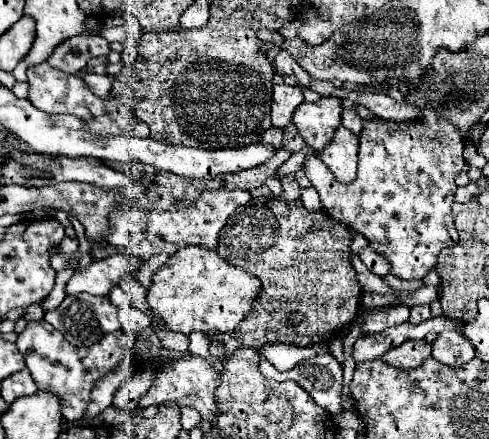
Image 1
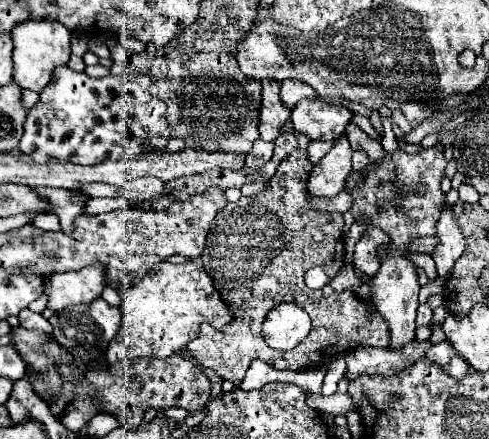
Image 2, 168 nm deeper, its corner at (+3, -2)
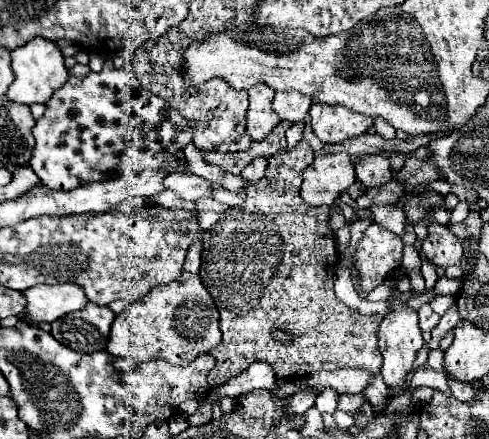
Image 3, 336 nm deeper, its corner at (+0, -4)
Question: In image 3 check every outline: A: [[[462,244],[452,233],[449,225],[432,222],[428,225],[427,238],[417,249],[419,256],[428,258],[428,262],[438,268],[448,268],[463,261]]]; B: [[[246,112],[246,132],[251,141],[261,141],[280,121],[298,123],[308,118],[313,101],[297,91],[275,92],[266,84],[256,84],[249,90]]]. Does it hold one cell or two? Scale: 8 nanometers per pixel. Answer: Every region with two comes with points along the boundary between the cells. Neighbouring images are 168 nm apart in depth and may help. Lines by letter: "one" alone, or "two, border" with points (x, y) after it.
A: one
B: two, border (275, 92), (271, 107), (281, 120)

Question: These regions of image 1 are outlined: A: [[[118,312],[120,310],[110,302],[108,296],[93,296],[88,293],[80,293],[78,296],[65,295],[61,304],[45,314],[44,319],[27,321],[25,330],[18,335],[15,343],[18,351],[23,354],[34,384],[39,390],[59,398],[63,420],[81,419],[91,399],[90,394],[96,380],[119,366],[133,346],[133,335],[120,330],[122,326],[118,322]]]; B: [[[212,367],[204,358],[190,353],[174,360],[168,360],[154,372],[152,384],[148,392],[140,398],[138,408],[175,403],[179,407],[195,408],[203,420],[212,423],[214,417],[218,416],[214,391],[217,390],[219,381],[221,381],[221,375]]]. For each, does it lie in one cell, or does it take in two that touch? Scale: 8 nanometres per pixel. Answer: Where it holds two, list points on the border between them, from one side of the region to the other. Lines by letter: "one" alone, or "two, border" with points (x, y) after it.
A: two, border (42, 319), (45, 319), (75, 345), (89, 346), (96, 343), (106, 333), (119, 330)
B: one

